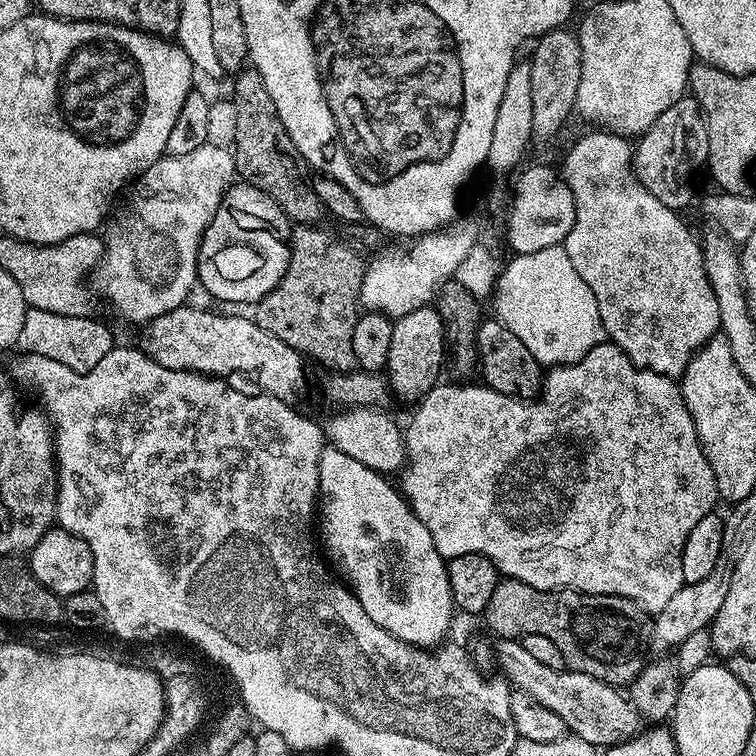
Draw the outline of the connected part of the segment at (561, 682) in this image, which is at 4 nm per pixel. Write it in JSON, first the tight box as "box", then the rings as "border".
{"box":[495,640,642,746],"border":[[[501,640],[495,641],[496,663],[499,671],[508,681],[509,685],[517,693],[525,692],[529,701],[535,701],[548,710],[554,711],[562,718],[567,731],[571,735],[578,738],[586,738],[586,742],[597,746],[611,746],[613,744],[621,744],[624,740],[631,740],[641,731],[642,717],[636,708],[632,705],[631,699],[627,695],[624,696],[619,687],[608,684],[605,680],[594,678],[590,674],[582,674],[574,672],[567,668],[562,670],[550,670],[550,666],[544,665],[542,662],[536,661],[527,651],[526,646],[522,646],[519,640]]]}

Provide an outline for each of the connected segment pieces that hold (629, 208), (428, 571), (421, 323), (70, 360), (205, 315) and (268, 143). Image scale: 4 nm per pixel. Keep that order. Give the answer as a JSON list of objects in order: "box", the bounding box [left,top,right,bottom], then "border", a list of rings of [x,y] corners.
[{"box":[562,130,720,378],"border":[[[607,130],[588,131],[592,132],[578,137],[569,146],[568,153],[564,156],[562,175],[564,181],[568,183],[570,190],[574,194],[576,217],[574,218],[574,226],[570,226],[570,234],[564,239],[562,247],[566,250],[566,254],[570,254],[570,262],[574,262],[574,270],[578,270],[578,274],[582,277],[582,282],[586,282],[586,286],[590,286],[590,290],[594,294],[594,302],[598,302],[598,314],[602,314],[602,326],[604,327],[605,337],[611,343],[618,345],[630,358],[630,362],[634,362],[634,366],[645,368],[654,374],[679,378],[684,375],[684,371],[692,355],[709,338],[720,332],[718,298],[714,298],[714,290],[710,286],[710,280],[706,278],[704,251],[701,241],[697,237],[696,240],[692,237],[691,230],[684,225],[684,220],[680,217],[683,215],[677,209],[658,202],[658,198],[654,198],[654,194],[650,194],[650,190],[646,190],[646,186],[642,186],[642,182],[636,177],[635,172],[632,171],[632,154],[634,148],[630,143],[629,137]]]},{"box":[318,447,454,650],"border":[[[325,447],[318,462],[318,478],[318,536],[320,532],[323,551],[324,548],[328,551],[327,559],[334,568],[336,563],[335,571],[358,598],[362,610],[366,610],[366,614],[396,640],[427,650],[443,645],[444,635],[452,624],[454,605],[448,566],[445,557],[438,554],[430,530],[422,526],[408,501],[384,481],[387,479],[381,473],[370,470],[370,466],[362,466],[362,462],[354,462],[354,458],[342,454],[342,450]]]},{"box":[386,307,446,402],"border":[[[435,307],[410,310],[410,314],[399,317],[392,325],[386,369],[386,379],[391,391],[395,395],[397,392],[404,400],[412,400],[411,402],[423,400],[428,391],[441,383],[440,371],[444,368],[444,356],[446,360],[444,319]]]},{"box":[19,308,114,372],"border":[[[29,308],[26,322],[22,322],[22,334],[19,343],[24,344],[25,353],[33,352],[46,358],[54,358],[54,362],[62,362],[62,366],[70,366],[75,372],[89,372],[110,354],[114,347],[112,332],[92,316],[67,316],[66,314],[50,314],[46,310]]]},{"box":[138,306,305,402],"border":[[[185,306],[149,320],[141,332],[144,333],[138,347],[158,362],[158,366],[217,378],[232,378],[235,372],[241,372],[244,376],[253,376],[267,395],[289,402],[295,401],[295,396],[304,388],[305,357],[294,346],[286,346],[282,338],[274,338],[274,334],[262,330],[255,319],[223,316],[220,312],[203,312],[200,308]]]},{"box":[230,66,326,225],"border":[[[248,66],[244,71],[235,73],[233,80],[236,81],[232,84],[230,99],[234,102],[234,110],[238,110],[238,131],[234,134],[237,177],[274,198],[293,225],[319,225],[323,221],[320,219],[326,216],[322,198],[314,194],[309,169],[300,159],[300,151],[294,146],[290,134],[286,134],[282,118],[278,118],[274,98],[270,98],[270,90],[266,90],[262,74]]]}]

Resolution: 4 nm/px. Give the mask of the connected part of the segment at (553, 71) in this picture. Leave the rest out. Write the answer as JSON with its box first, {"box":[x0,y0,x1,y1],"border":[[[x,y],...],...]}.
{"box":[530,27,582,140],"border":[[[567,27],[555,28],[535,41],[536,49],[530,58],[531,101],[533,103],[533,137],[548,140],[559,134],[564,123],[576,112],[578,98],[578,81],[582,79],[582,46],[579,35],[575,31],[568,32]]]}

